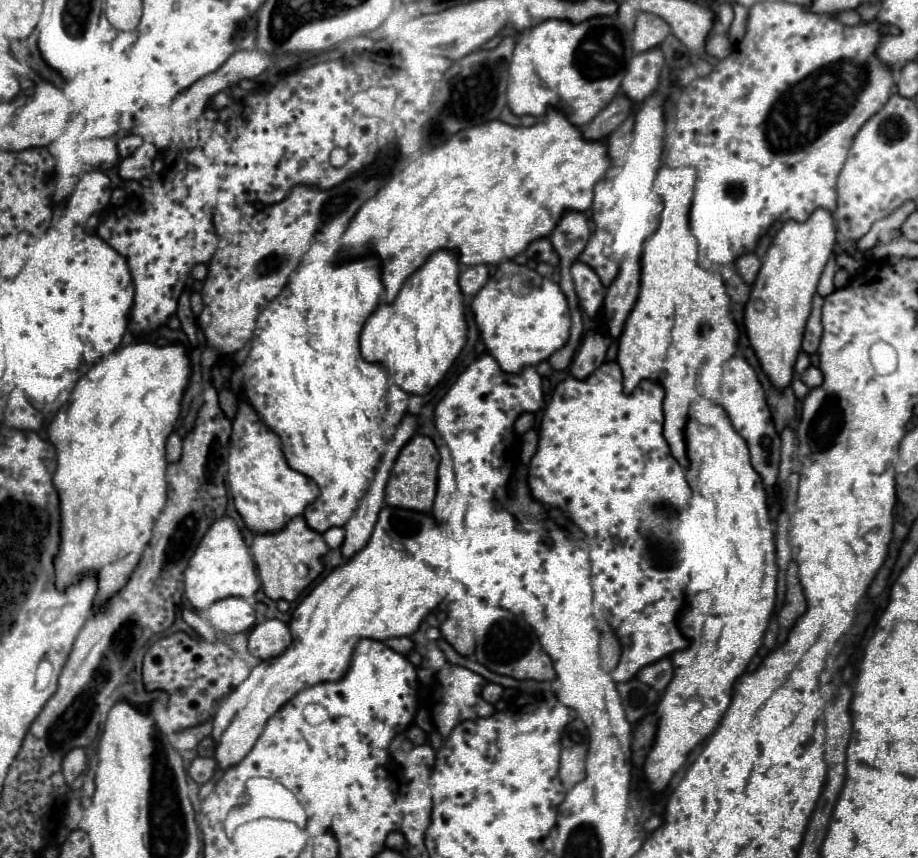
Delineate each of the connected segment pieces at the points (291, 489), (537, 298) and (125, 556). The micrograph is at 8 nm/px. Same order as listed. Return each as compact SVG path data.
M242 396L240 408L232 420L232 438L228 445L228 486L234 498L236 510L244 518L246 526L258 532L278 532L290 518L300 516L304 508L316 500L318 486L312 478L292 470L284 458L280 438L268 430L252 406Z
M512 260L500 264L488 284L474 296L472 312L488 352L498 360L504 372L512 374L550 358L570 336L570 310L560 286Z
M132 342L128 346L118 348L118 352L112 352L110 356L102 358L98 364L94 364L78 380L76 388L72 390L70 400L58 410L58 414L50 422L48 436L50 436L50 442L56 446L56 452L58 452L58 470L54 474L54 486L56 486L58 494L60 494L60 512L62 512L62 522L60 522L60 526L62 526L62 530L60 530L62 544L60 544L60 554L54 560L54 566L56 566L56 586L60 590L64 590L66 586L78 582L80 574L94 570L98 574L98 594L96 594L94 604L100 606L128 582L128 576L136 568L142 550L150 542L152 526L154 526L156 518L160 516L160 512L162 512L162 508L166 504L166 480L164 480L166 478L166 458L164 458L164 446L166 446L166 440L168 440L168 436L174 430L174 424L178 420L182 394L188 388L190 374L192 374L192 364L190 364L188 352L186 352L186 348L182 344L156 346L156 344L150 344L150 342Z

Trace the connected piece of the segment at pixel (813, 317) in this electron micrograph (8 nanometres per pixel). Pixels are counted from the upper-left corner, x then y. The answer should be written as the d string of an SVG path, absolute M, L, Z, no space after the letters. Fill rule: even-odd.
M816 294L814 296L814 306L812 306L812 314L808 318L806 324L806 332L804 332L804 342L802 342L802 350L808 354L814 354L818 350L820 338L822 338L822 324L820 324L820 310L822 310L822 296Z

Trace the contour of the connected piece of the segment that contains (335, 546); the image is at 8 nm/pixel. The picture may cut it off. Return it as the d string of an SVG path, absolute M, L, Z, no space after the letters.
M342 526L328 528L328 530L324 532L324 540L326 540L326 544L330 546L332 552L340 550L340 546L342 546L342 542L344 542L344 528L342 528Z

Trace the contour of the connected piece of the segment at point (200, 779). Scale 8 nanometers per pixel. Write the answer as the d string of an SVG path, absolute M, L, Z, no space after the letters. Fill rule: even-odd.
M196 758L192 764L190 764L190 778L198 784L206 784L208 780L212 780L216 776L216 770L218 770L218 762L214 758Z

